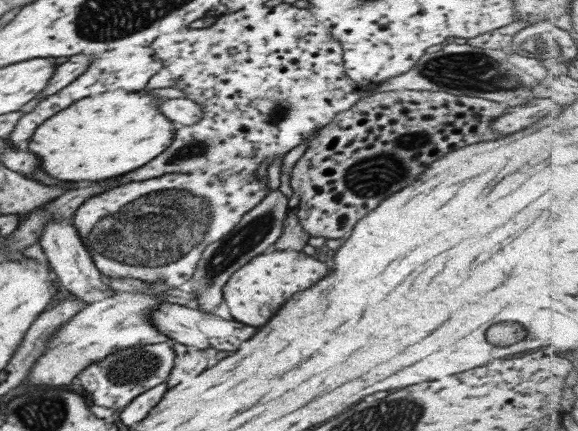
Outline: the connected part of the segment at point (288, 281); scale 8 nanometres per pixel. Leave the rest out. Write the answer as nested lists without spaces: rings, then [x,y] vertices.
[[[274,250],[269,255],[257,255],[239,267],[223,287],[223,301],[235,321],[259,327],[277,311],[277,307],[283,305],[283,301],[289,299],[289,295],[311,287],[325,275],[327,267],[301,250]]]

